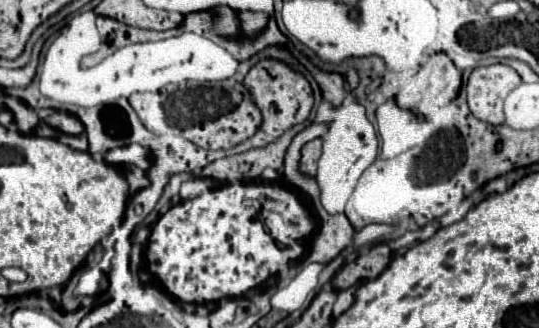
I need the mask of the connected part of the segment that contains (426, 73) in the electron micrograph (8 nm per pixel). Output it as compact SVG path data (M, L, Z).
M435 53L429 57L429 61L421 67L421 71L415 75L411 83L407 83L395 97L399 107L409 109L413 113L423 113L425 117L435 115L437 109L441 109L445 103L457 97L461 89L461 71L455 67L455 63L449 59L447 53Z

